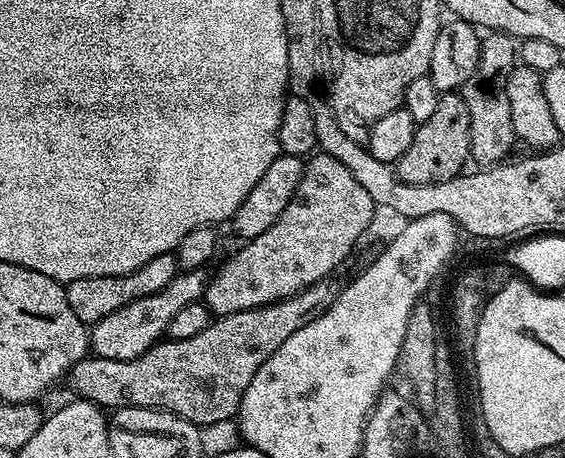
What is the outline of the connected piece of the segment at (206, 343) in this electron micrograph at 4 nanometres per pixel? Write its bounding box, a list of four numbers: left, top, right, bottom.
[68,279,339,425]

